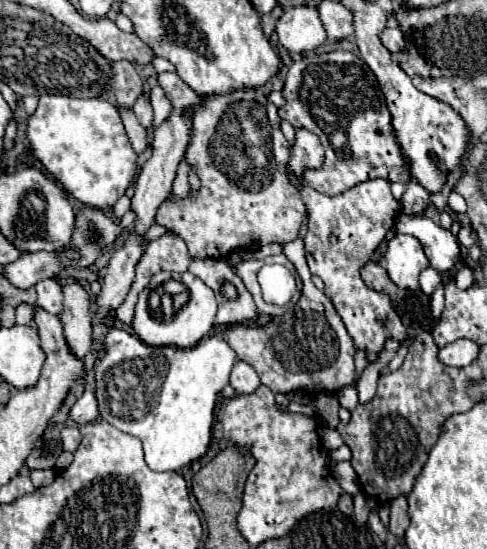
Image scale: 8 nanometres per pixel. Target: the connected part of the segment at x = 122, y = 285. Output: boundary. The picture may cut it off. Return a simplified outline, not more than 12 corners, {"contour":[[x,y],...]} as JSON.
{"contour":[[130,235],[114,251],[96,295],[98,317],[124,303],[142,241]]}

